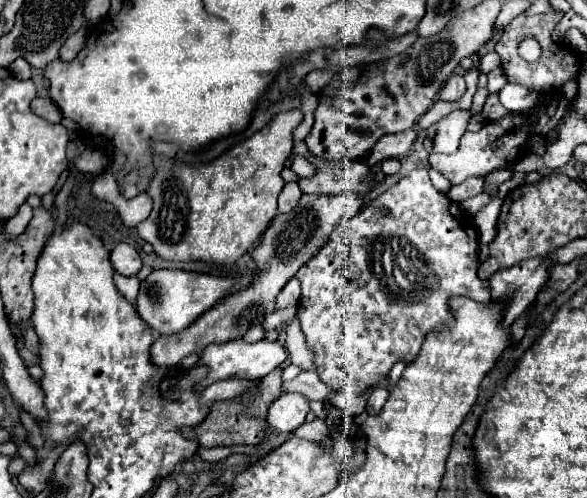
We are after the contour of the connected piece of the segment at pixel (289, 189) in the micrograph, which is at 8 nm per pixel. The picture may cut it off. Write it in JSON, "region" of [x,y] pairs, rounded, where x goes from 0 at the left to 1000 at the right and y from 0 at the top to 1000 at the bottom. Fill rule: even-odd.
{"region":[[[487,367],[477,396],[474,396],[474,428],[487,428],[497,424],[501,412],[508,408],[508,396],[514,392],[508,367]]]}

